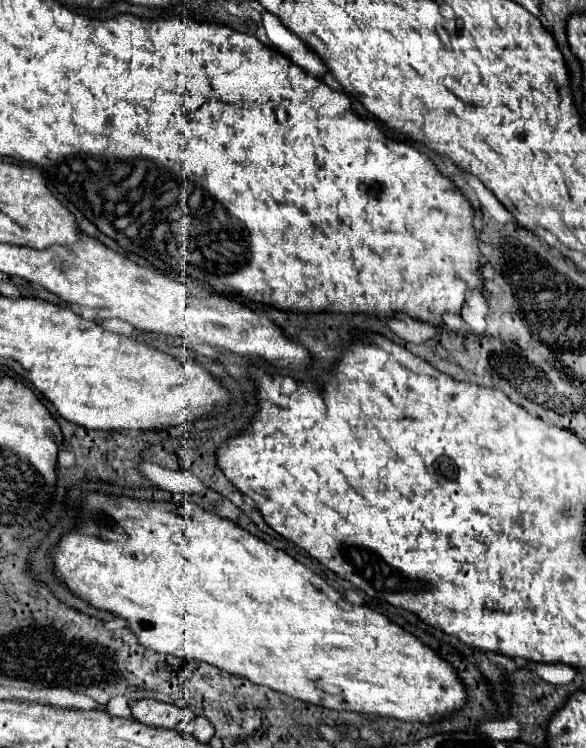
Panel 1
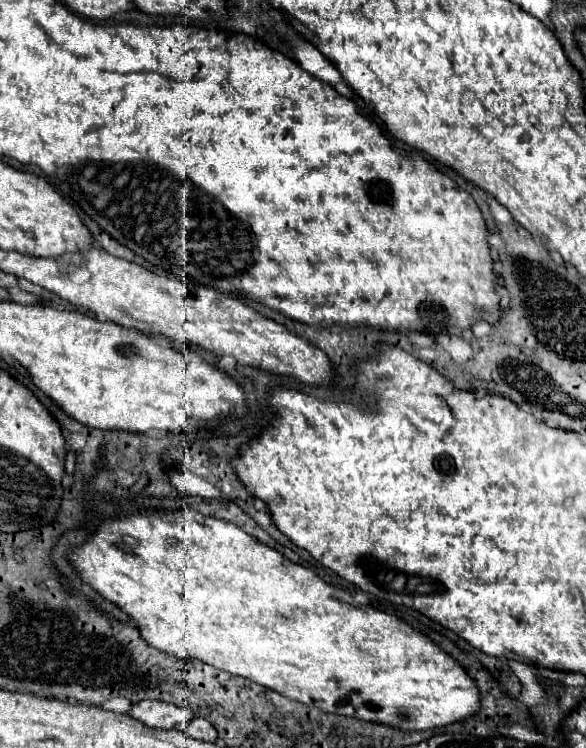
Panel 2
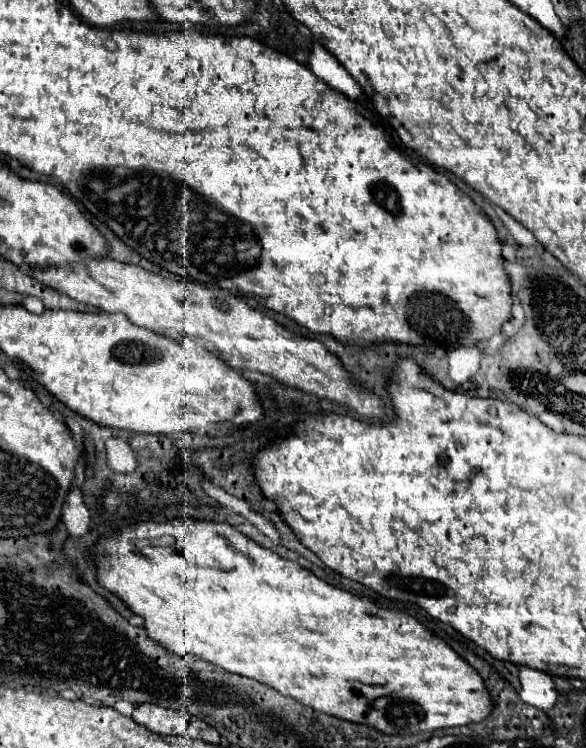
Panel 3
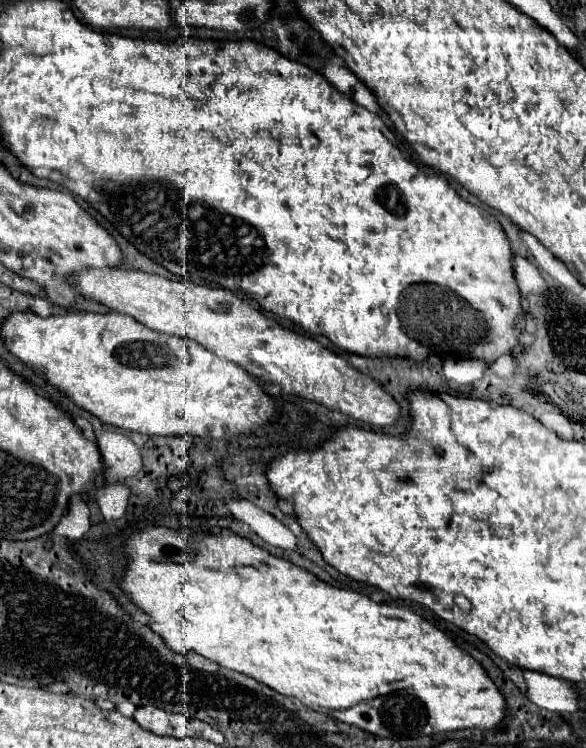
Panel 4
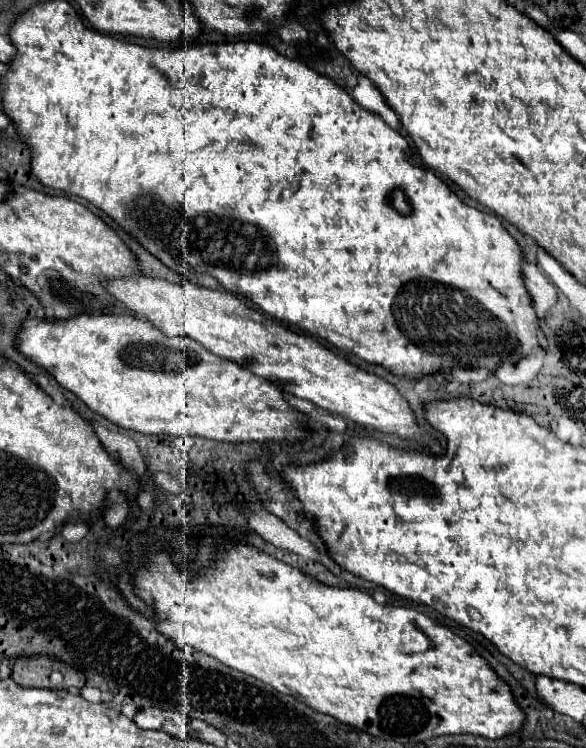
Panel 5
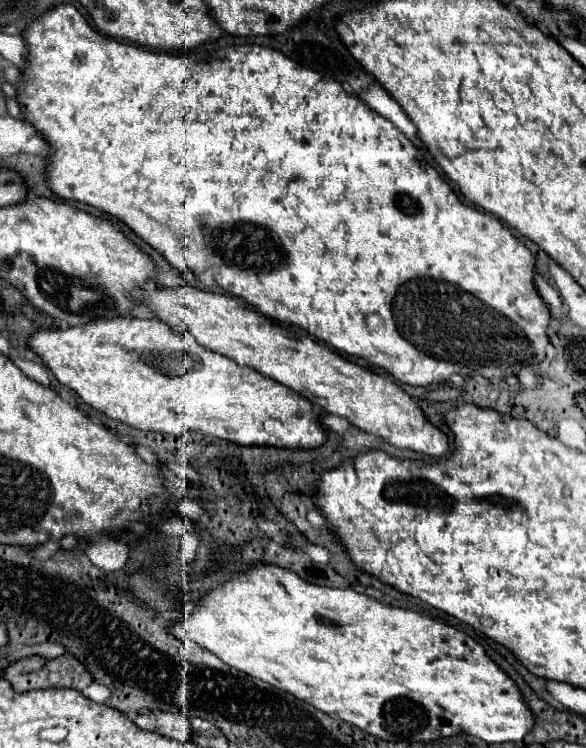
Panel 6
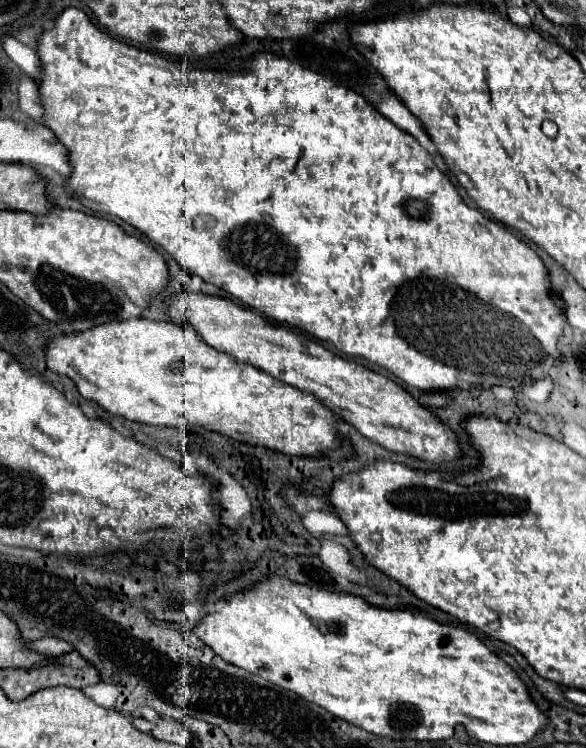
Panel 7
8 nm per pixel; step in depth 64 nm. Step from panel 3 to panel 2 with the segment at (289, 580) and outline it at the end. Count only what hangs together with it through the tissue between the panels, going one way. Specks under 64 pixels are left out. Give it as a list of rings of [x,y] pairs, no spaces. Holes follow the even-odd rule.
[[[196,510],[132,514],[122,520],[104,520],[100,530],[82,548],[76,548],[70,554],[70,560],[76,566],[76,570],[82,574],[84,582],[88,582],[104,598],[118,604],[130,618],[134,618],[138,622],[138,630],[144,636],[144,640],[148,640],[150,646],[154,646],[162,652],[174,654],[182,660],[184,658],[198,658],[198,660],[212,664],[220,670],[226,670],[236,676],[244,676],[256,684],[272,688],[272,690],[280,692],[282,696],[288,696],[288,698],[298,700],[302,704],[312,704],[312,706],[316,706],[324,712],[330,712],[330,714],[350,716],[350,718],[358,718],[364,722],[376,722],[376,724],[384,724],[384,726],[398,728],[404,732],[448,726],[448,724],[464,720],[480,710],[478,686],[468,676],[468,672],[454,660],[452,654],[442,650],[428,636],[424,636],[420,630],[412,628],[410,624],[406,624],[398,616],[386,614],[374,606],[364,606],[364,604],[354,602],[354,598],[348,592],[328,586],[312,570],[290,562],[280,552],[264,546],[262,542],[248,536],[242,528],[238,528],[230,522],[224,522],[224,520],[218,520],[212,516],[202,516]]]

